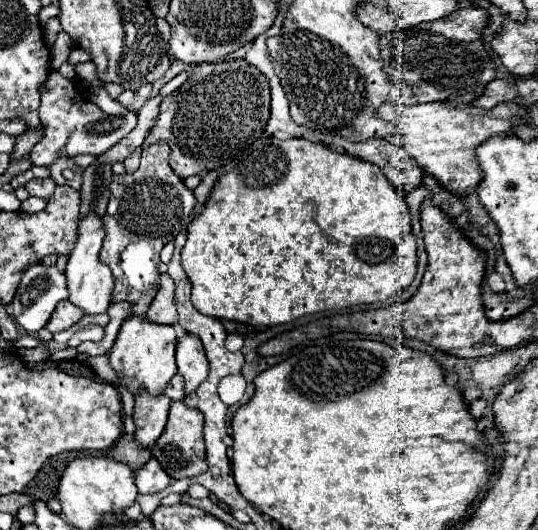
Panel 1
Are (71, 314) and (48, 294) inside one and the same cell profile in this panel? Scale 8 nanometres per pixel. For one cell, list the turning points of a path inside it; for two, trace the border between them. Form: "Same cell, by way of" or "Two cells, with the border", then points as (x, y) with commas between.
Two cells, with the border (45, 328), (59, 302), (69, 300)

